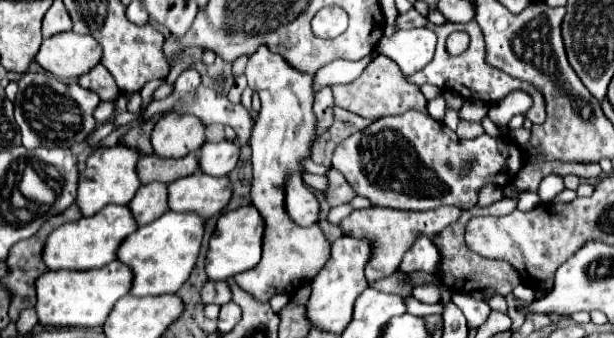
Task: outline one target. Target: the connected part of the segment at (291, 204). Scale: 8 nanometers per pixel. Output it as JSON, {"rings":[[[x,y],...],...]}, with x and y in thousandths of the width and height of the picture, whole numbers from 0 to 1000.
{"rings":[[[474,518],[464,547],[464,612],[471,642],[490,666],[510,666],[520,648],[520,595],[487,518]]]}

